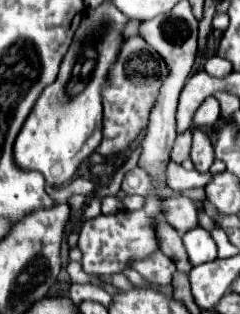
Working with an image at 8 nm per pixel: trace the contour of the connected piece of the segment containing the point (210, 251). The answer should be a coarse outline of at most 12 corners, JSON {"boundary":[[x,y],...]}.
{"boundary":[[203,227],[187,231],[183,243],[193,265],[217,259],[217,245]]}

